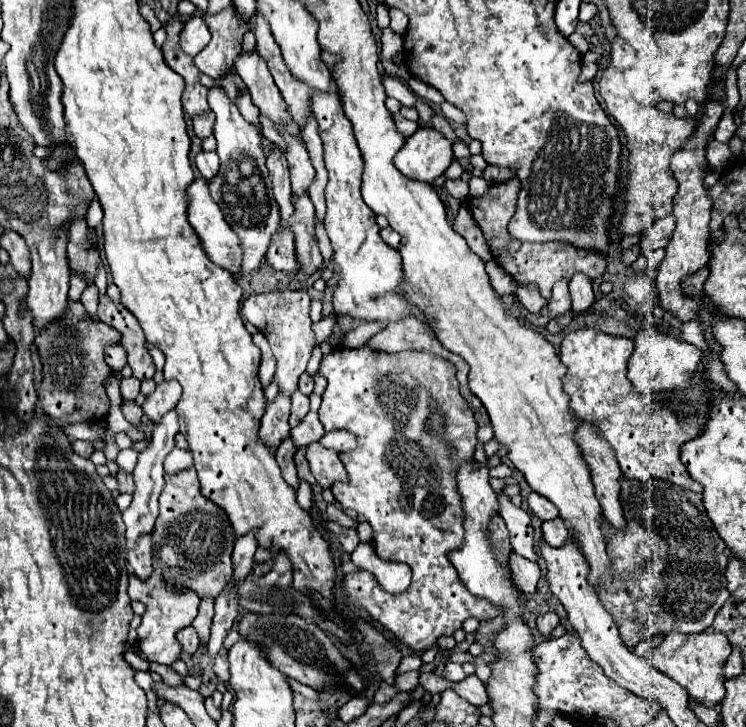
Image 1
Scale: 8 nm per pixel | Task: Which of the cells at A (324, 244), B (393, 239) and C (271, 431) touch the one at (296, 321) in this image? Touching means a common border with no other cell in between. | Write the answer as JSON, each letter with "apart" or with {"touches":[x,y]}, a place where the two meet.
{"A":"apart","B":"apart","C":{"touches":[284,396]}}

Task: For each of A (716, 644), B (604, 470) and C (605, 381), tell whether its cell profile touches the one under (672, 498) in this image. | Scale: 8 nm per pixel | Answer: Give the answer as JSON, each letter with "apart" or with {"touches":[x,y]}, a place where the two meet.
{"A":{"touches":[687,633]},"B":{"touches":[622,512]},"C":{"touches":[665,481]}}

